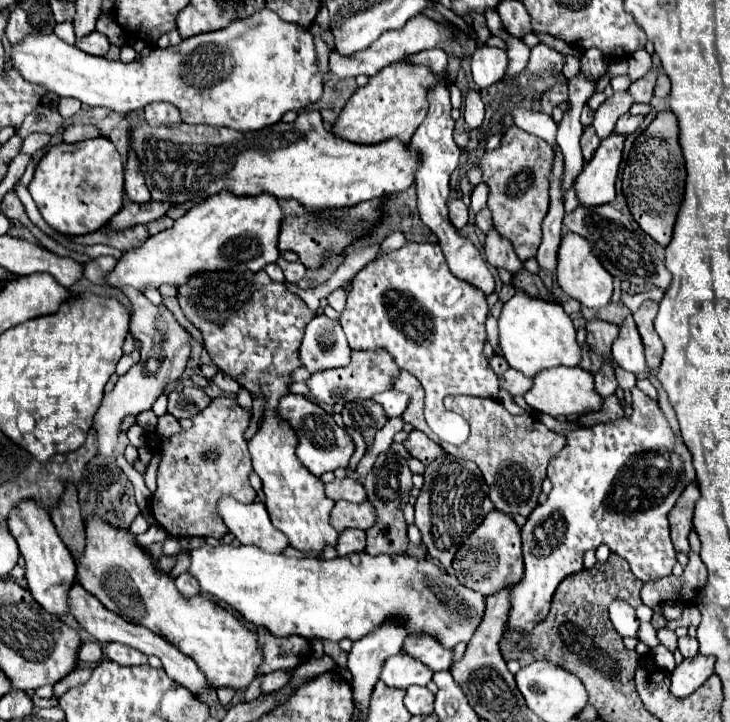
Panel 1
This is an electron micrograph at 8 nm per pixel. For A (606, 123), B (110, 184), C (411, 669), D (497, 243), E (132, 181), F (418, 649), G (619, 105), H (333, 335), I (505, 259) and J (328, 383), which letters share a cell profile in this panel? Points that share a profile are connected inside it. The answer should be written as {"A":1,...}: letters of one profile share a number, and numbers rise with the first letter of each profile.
{"A":1,"B":2,"C":3,"D":4,"E":5,"F":6,"G":1,"H":7,"I":4,"J":8}

